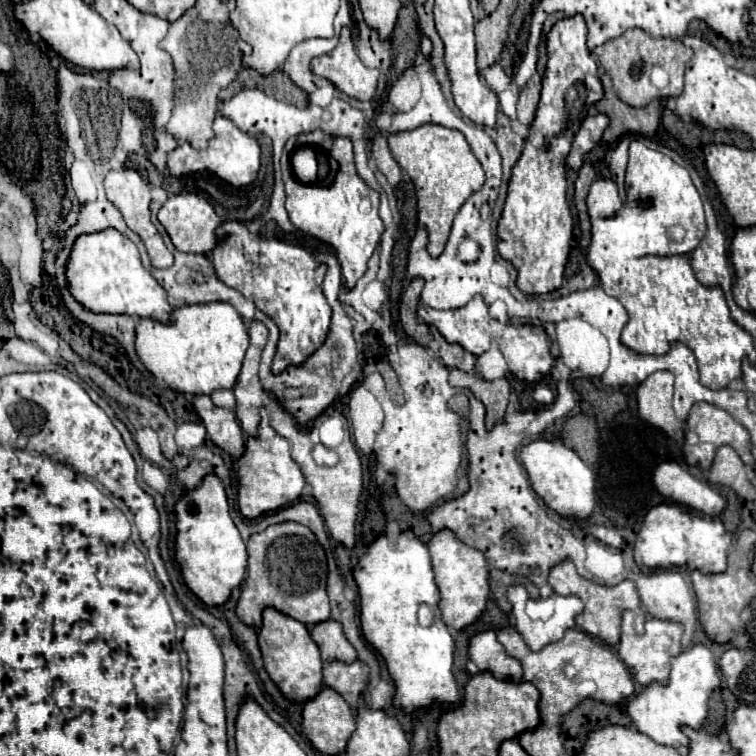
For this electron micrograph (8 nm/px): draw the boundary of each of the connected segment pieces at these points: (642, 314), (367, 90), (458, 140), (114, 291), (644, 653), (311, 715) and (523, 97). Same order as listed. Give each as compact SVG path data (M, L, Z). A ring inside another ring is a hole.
M648 255L642 259L642 269L634 275L626 277L626 295L616 297L626 307L630 321L626 323L622 331L622 343L638 353L650 353L650 355L664 355L670 351L674 343L684 343L690 347L698 359L700 367L700 381L702 385L718 391L726 389L734 379L742 377L742 357L746 355L746 349L752 349L752 337L748 331L736 325L736 321L730 317L724 293L718 285L708 287L702 285L692 269L690 255L670 255L670 257L658 257Z
M342 29L334 51L312 61L312 71L320 77L326 77L336 85L338 91L358 101L372 99L376 93L376 81L380 77L378 69L368 69L358 59L356 47L350 39L350 29Z
M424 123L412 131L392 133L388 137L388 145L402 171L406 171L414 183L418 199L418 221L428 231L426 249L430 257L438 257L448 241L458 209L472 193L482 189L486 181L480 161L474 157L470 145L460 131L434 123Z
M106 229L94 235L80 235L72 247L66 277L70 293L94 313L150 317L160 323L170 321L172 305L168 303L166 291L142 267L136 245L116 229Z
M624 611L622 615L622 637L618 643L618 655L622 661L628 665L628 671L632 673L634 681L640 685L650 685L652 681L666 681L670 675L670 659L674 659L682 647L680 647L680 637L682 637L682 625L672 623L672 621L660 621L660 619L648 619L644 625L644 633L636 633L634 629L634 613Z
M324 687L314 699L304 703L302 711L302 733L308 737L308 741L324 755L340 755L346 751L346 745L356 729L354 717L350 713L350 705L342 699L340 693L336 693L330 687Z
M534 75L518 97L518 121L526 127L530 127L534 121L534 113L540 101L540 91L542 91L542 77Z

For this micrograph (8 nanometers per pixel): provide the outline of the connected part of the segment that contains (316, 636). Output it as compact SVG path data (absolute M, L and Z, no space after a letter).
M328 619L324 623L318 623L310 629L310 635L312 635L314 643L320 647L324 661L342 661L342 663L356 661L356 651L346 641L346 637L342 633L342 625L338 621Z

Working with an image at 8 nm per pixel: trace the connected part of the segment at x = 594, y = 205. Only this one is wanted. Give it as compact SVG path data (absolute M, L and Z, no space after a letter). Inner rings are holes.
M600 179L592 185L586 205L588 205L588 213L592 219L596 219L596 217L608 219L608 217L616 217L618 209L622 209L624 203L618 195L616 183L608 181L608 179Z

